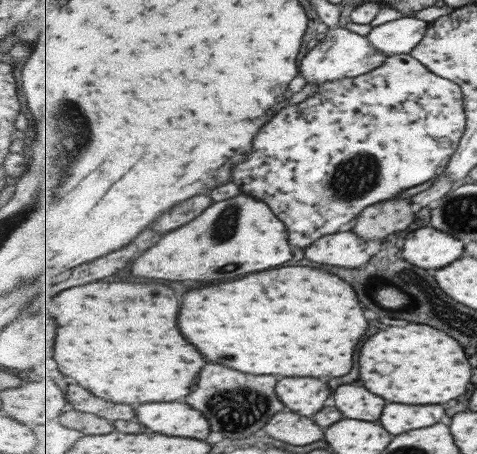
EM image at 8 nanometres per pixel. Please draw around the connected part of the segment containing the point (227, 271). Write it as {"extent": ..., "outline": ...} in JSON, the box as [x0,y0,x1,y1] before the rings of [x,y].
{"extent":[133,193,293,282],"outline":[[[242,193],[234,198],[213,203],[213,206],[209,206],[199,218],[195,218],[195,220],[191,220],[189,224],[185,224],[185,226],[181,226],[181,228],[169,232],[165,238],[161,238],[158,241],[159,244],[157,244],[157,246],[151,247],[149,252],[145,251],[143,256],[139,256],[139,260],[133,264],[133,274],[139,276],[139,278],[157,278],[157,280],[173,280],[173,282],[185,282],[185,280],[197,280],[197,282],[231,282],[231,280],[239,280],[243,274],[251,274],[251,272],[275,268],[275,266],[281,266],[281,264],[289,262],[289,260],[293,258],[293,250],[291,250],[289,240],[290,236],[287,232],[286,224],[271,210],[270,205],[258,200],[256,197]]]}

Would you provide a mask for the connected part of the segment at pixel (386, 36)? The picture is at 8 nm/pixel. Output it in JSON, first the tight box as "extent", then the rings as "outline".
{"extent":[367,16,430,57],"outline":[[[403,16],[373,27],[367,37],[377,49],[387,53],[389,57],[410,54],[425,38],[430,23],[419,18]]]}

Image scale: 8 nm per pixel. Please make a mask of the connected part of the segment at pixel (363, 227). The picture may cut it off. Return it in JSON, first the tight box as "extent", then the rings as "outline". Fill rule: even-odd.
{"extent":[351,198,417,242],"outline":[[[395,198],[363,210],[351,231],[367,240],[384,242],[386,236],[407,230],[415,222],[417,208],[409,198]]]}

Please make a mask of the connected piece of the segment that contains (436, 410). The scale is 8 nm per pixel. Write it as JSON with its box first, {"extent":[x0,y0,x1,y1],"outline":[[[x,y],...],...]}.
{"extent":[381,404,445,434],"outline":[[[387,404],[381,424],[391,434],[403,434],[415,428],[427,428],[445,418],[443,406],[411,406],[411,404]]]}

